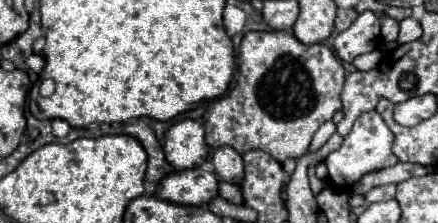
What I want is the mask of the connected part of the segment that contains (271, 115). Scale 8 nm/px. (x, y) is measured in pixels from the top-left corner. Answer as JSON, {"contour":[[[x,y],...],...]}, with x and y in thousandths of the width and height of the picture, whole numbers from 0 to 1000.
{"contour":[[[644,135],[562,143],[543,242],[539,377],[516,430],[489,448],[466,529],[470,637],[484,664],[530,655],[548,691],[603,673],[635,726],[685,709],[703,682],[721,583],[781,484],[781,386],[785,305],[749,206],[699,206]]]}

